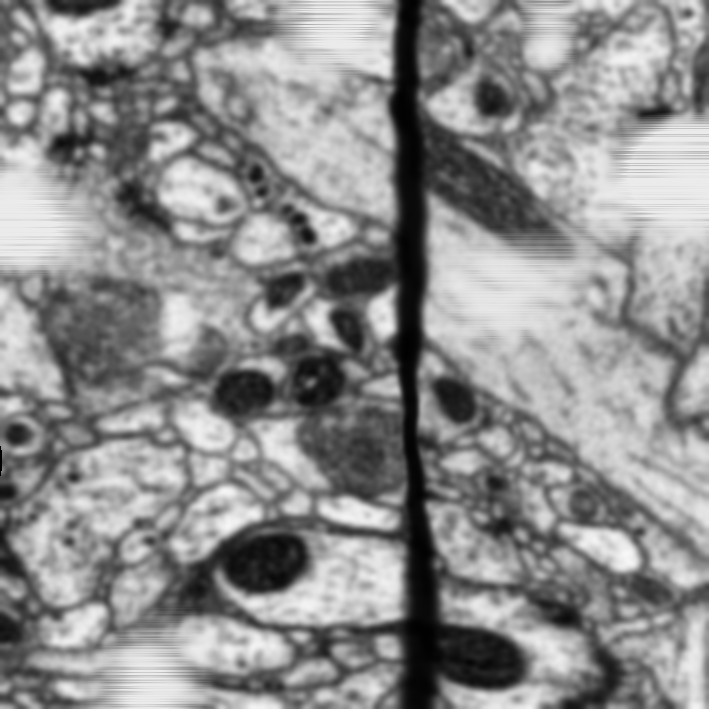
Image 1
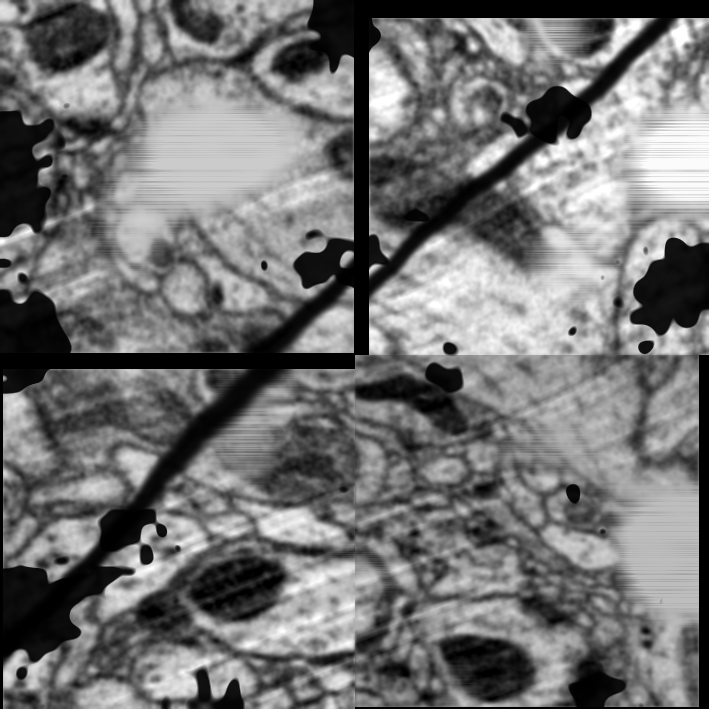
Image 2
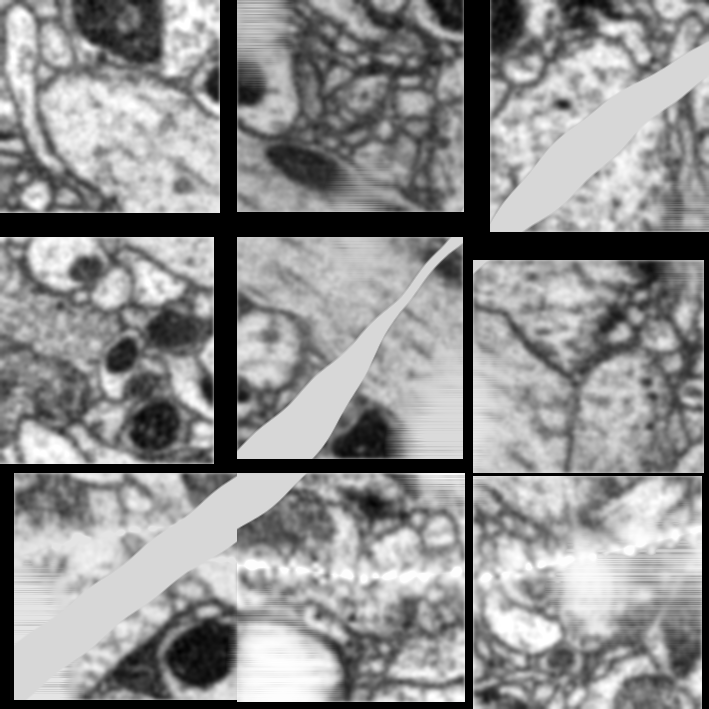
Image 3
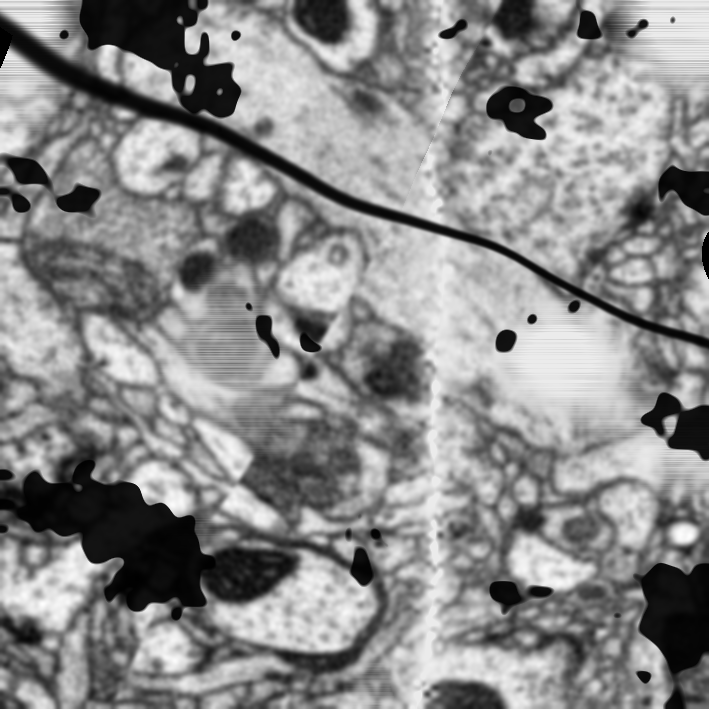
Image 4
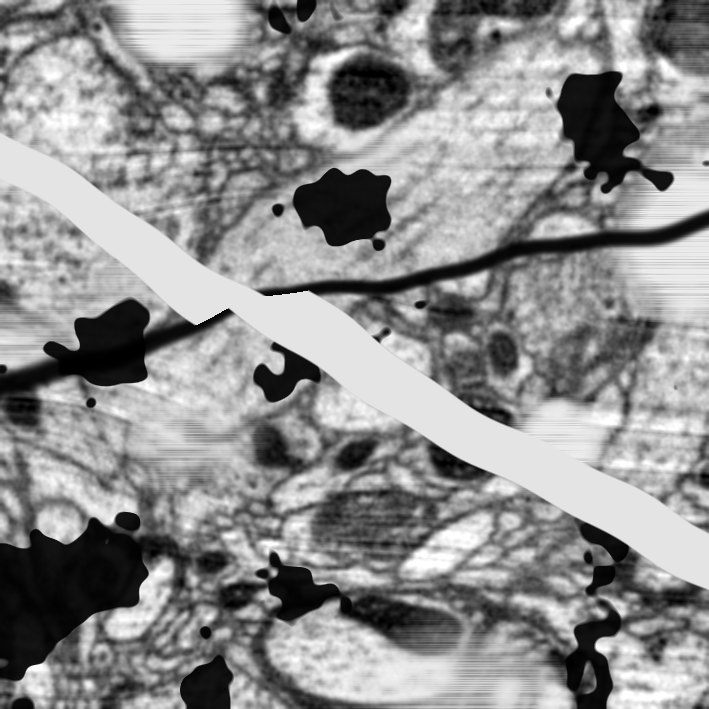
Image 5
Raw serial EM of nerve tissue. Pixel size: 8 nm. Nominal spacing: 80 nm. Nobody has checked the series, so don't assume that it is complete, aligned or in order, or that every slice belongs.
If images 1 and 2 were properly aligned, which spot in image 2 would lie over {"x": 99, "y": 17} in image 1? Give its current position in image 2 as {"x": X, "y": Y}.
{"x": 87, "y": 64}

